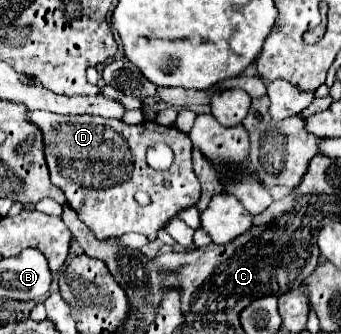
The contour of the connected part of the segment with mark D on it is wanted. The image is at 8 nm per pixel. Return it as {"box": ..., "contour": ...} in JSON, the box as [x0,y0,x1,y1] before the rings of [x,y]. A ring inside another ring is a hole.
{"box":[27,110,201,242],"contour":[[[45,110],[27,112],[27,122],[39,126],[43,134],[43,150],[51,182],[63,190],[69,206],[97,238],[113,238],[113,236],[123,236],[127,232],[139,232],[153,242],[157,230],[163,228],[169,218],[177,216],[183,208],[195,206],[199,200],[201,188],[191,166],[191,148],[193,148],[191,140],[187,138],[187,134],[175,130],[173,126],[169,128],[157,122],[127,126],[121,120],[103,120],[101,116],[61,116]],[[155,142],[169,144],[175,154],[175,160],[167,172],[157,172],[149,168],[149,164],[145,162],[145,152]],[[139,190],[151,196],[151,202],[147,206],[141,206],[135,200],[135,192]]]}

